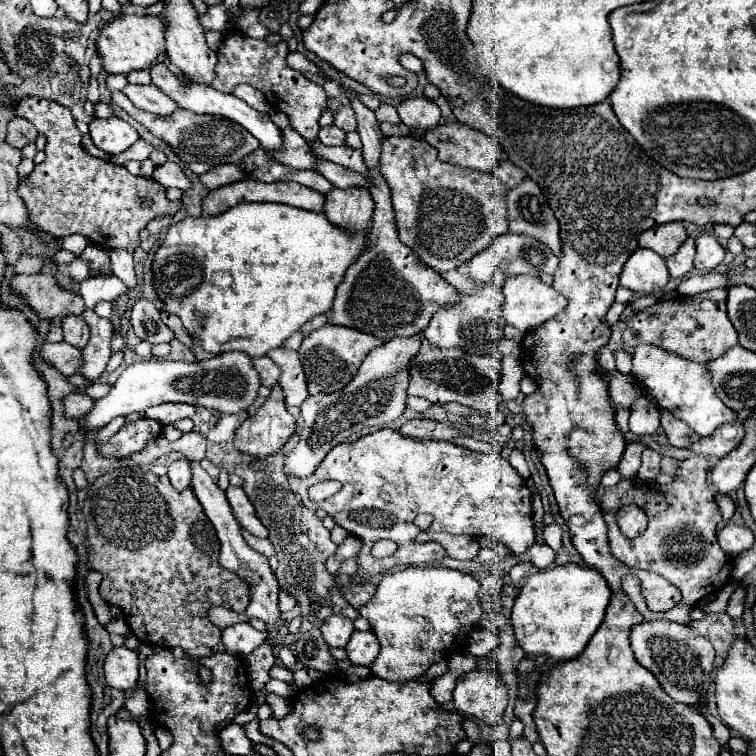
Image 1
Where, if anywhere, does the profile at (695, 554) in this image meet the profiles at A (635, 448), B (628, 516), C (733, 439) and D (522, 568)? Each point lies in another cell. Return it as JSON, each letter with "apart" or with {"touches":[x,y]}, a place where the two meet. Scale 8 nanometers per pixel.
{"A":{"touches":[629,478]},"B":{"touches":[644,514]},"C":{"touches":[703,455]},"D":"apart"}

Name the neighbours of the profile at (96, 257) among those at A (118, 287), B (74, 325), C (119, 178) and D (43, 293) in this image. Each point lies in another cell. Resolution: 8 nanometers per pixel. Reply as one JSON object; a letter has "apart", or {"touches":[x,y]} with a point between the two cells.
{"A":{"touches":[102,274]},"B":"apart","C":{"touches":[100,245]},"D":"apart"}

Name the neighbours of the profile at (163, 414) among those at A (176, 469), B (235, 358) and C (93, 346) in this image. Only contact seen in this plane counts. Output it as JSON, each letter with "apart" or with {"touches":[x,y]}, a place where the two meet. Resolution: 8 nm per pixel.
{"A":"apart","B":{"touches":[169,402]},"C":"apart"}

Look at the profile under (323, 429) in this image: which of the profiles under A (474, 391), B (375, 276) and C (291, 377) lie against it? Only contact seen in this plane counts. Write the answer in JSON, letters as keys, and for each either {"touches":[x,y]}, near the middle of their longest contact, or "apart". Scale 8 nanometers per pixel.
{"A":{"touches":[409,367]},"B":{"touches":[403,336]},"C":{"touches":[304,400]}}

